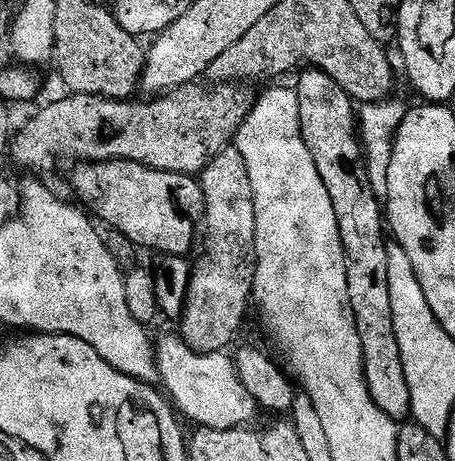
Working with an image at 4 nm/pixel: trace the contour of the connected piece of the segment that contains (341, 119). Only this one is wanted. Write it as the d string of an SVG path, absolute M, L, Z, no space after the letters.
M307 68L297 74L296 92L300 103L300 131L304 143L308 147L308 155L316 163L316 171L320 171L320 179L324 179L324 187L328 187L328 199L332 199L332 207L336 211L336 223L340 227L340 239L346 256L346 274L348 275L348 299L356 319L356 331L360 335L360 351L362 352L362 370L368 391L372 395L372 403L388 415L396 423L402 423L411 416L410 392L408 379L404 379L404 363L400 359L400 343L396 343L396 327L392 315L392 295L388 287L388 261L390 249L382 238L384 233L384 205L372 195L372 187L366 170L364 148L360 140L360 126L356 116L355 102L346 91L324 71Z

